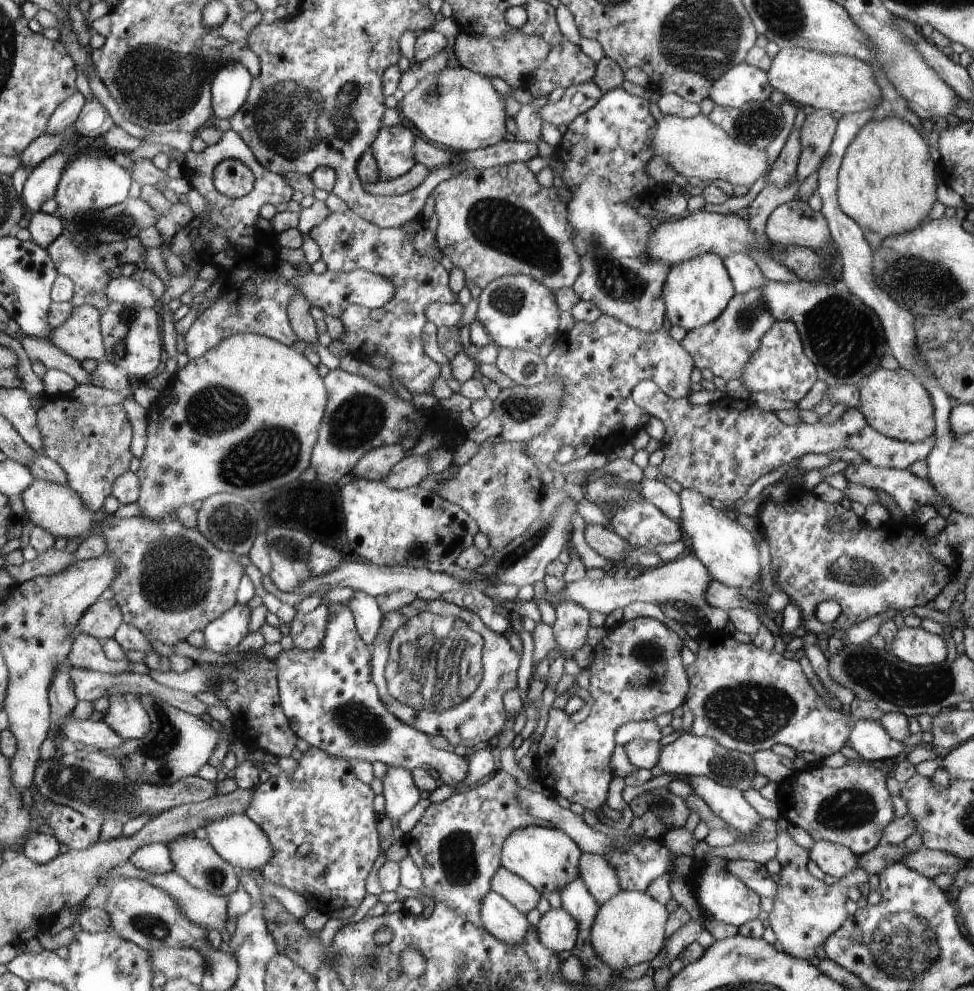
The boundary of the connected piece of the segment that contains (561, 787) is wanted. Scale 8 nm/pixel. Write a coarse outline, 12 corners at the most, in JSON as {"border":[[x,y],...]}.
{"border":[[636,618],[592,648],[588,718],[552,708],[536,780],[594,813],[617,731],[688,697],[683,640]]}

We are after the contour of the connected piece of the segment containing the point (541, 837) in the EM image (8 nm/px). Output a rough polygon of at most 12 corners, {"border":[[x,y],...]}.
{"border":[[524,826],[501,867],[543,892],[580,876],[583,856],[565,831]]}

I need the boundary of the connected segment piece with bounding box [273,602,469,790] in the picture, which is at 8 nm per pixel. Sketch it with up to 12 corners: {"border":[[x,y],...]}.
{"border":[[347,603],[314,650],[283,649],[281,706],[297,738],[445,787],[469,763],[401,722],[372,681]]}

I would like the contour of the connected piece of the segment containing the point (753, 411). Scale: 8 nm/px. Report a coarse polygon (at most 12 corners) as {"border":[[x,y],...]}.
{"border":[[633,399],[664,424],[677,489],[738,502],[762,476],[840,448],[910,469],[936,446],[896,441],[858,410],[788,426],[751,400]]}

